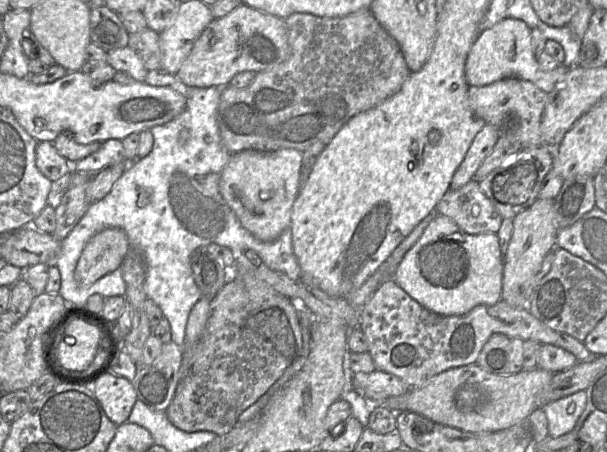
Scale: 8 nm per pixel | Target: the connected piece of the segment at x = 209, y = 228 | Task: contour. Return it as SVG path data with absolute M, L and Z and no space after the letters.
M177 79L177 83L172 86L176 90L184 93L186 96L186 106L185 109L174 119L171 121L162 124L154 126L150 129L153 138L154 143L151 152L144 158L136 159L129 163L129 166L127 170L124 172L124 174L115 182L113 185L111 191L98 202L92 203L90 207L88 208L87 212L84 214L84 216L79 220L79 222L76 224L76 226L71 230L70 234L71 236L67 239L69 241L69 245L71 245L71 250L67 253L67 256L64 256L61 259L61 263L64 263L65 266L67 264L77 264L78 260L80 258L80 255L85 247L85 245L88 243L88 241L97 233L101 232L102 230L105 230L107 228L119 228L122 229L129 240L129 243L131 247L133 248L139 248L145 255L146 259L146 277L144 282L144 290L147 295L147 298L152 299L161 309L164 317L166 317L170 323L171 326L171 338L172 341L178 344L179 346L183 346L185 343L185 332L186 332L186 324L188 321L189 313L194 306L194 304L202 297L202 293L196 284L193 275L192 275L192 269L190 266L190 254L198 247L201 246L207 246L211 243L216 243L222 246L226 246L230 248L231 250L240 250L242 252L245 252L245 256L247 259L251 261L251 263L255 266L260 265L261 263L266 265L268 268L276 271L281 271L285 274L287 274L288 277L290 277L293 280L299 280L301 277L301 269L299 266L299 263L297 261L297 258L293 252L292 247L292 234L291 234L291 228L290 226L285 228L279 237L273 241L261 241L255 238L247 229L245 229L240 221L238 220L237 216L233 212L233 210L228 206L228 204L223 199L220 191L219 191L219 180L222 173L222 170L228 163L231 154L225 149L225 147L222 144L221 135L219 126L217 123L217 109L219 105L220 100L220 92L221 88L223 87L191 87L191 86L185 86L179 80Z

